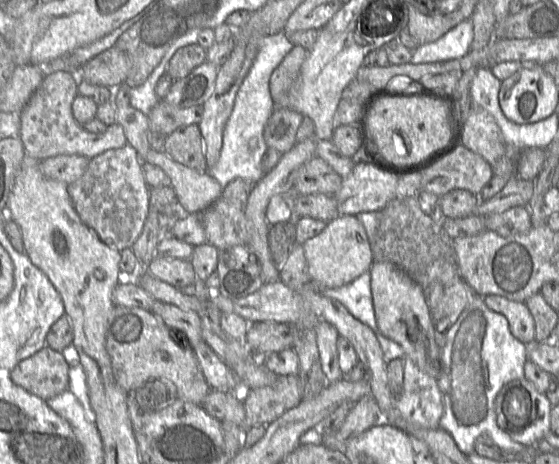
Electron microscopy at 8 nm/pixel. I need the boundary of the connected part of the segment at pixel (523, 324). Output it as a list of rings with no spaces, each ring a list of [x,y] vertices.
[[[498,295],[483,297],[486,306],[504,315],[509,323],[512,335],[526,345],[535,341],[535,322],[525,302],[509,300]]]

